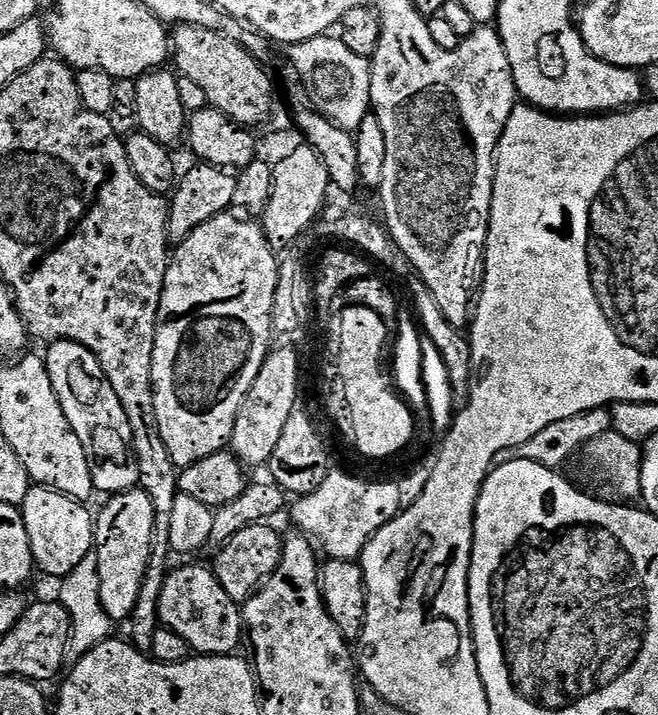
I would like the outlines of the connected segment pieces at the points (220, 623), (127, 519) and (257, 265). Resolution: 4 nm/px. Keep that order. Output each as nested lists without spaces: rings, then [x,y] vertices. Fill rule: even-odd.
[[[180,568],[177,572],[169,571],[164,578],[162,594],[160,595],[160,622],[161,625],[174,630],[187,642],[193,653],[206,656],[227,656],[235,653],[240,644],[240,620],[242,624],[242,612],[238,609],[237,601],[232,600],[222,590],[220,583],[216,581],[216,573],[208,568]]]
[[[133,490],[113,495],[100,516],[94,520],[94,559],[98,572],[98,590],[104,613],[113,622],[127,621],[132,615],[142,578],[152,551],[152,534],[158,519],[150,498]]]
[[[225,210],[219,216],[210,218],[204,224],[199,224],[185,240],[179,241],[174,255],[168,265],[168,273],[164,279],[164,289],[160,295],[160,309],[156,319],[156,337],[154,338],[154,354],[152,355],[152,398],[156,411],[156,426],[160,431],[161,442],[168,452],[169,459],[177,469],[183,470],[194,462],[202,462],[202,458],[210,458],[210,454],[225,451],[229,447],[234,430],[234,422],[238,418],[238,410],[250,390],[254,386],[254,378],[258,378],[258,370],[262,370],[264,359],[273,343],[272,307],[276,304],[278,282],[280,281],[281,265],[276,264],[273,245],[268,243],[263,227],[259,223],[251,224],[248,220],[239,220],[231,216],[231,211]]]

